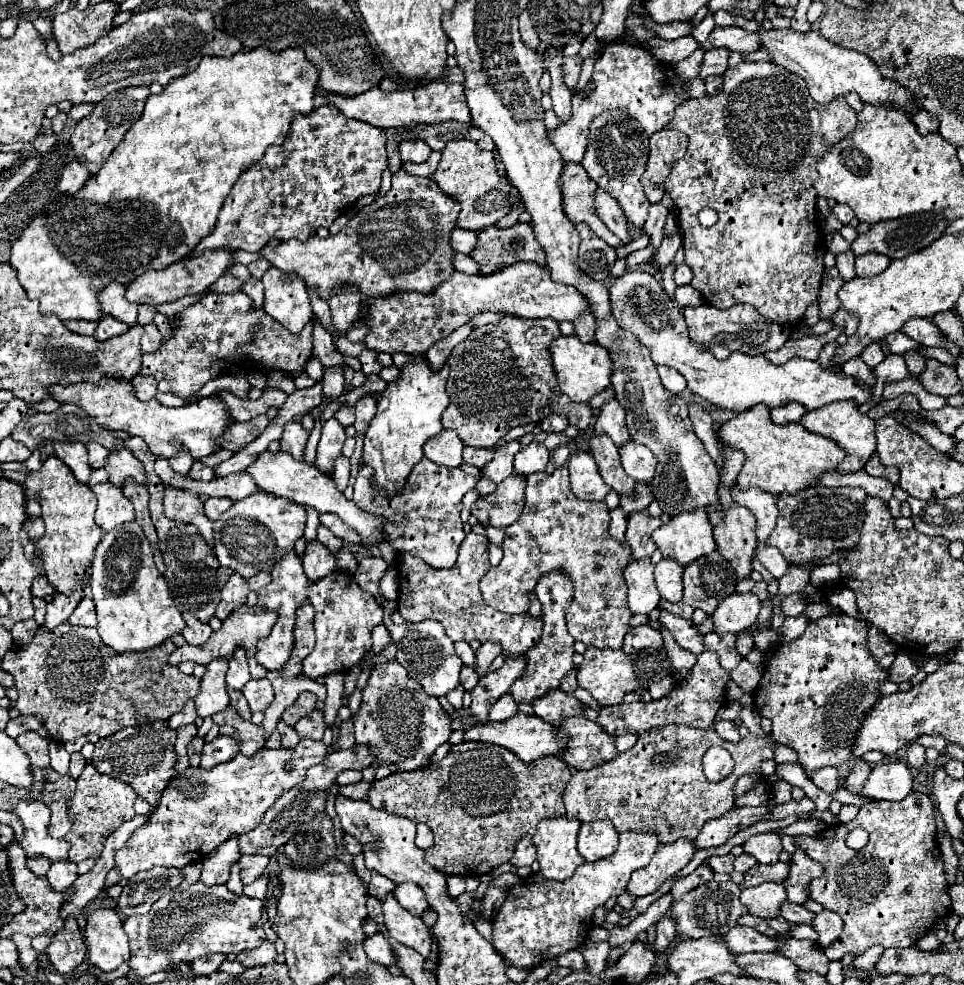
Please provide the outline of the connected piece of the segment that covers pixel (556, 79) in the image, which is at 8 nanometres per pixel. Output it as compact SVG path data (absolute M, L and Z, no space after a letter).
M558 54L548 68L550 76L552 76L552 88L550 88L550 98L552 98L552 110L556 112L556 116L560 118L560 122L568 122L568 118L572 116L572 90L568 90L564 86L562 80L562 54Z

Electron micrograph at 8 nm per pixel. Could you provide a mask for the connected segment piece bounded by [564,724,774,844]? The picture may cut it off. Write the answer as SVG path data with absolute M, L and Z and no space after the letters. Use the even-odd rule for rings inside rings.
M678 724L652 728L644 734L640 734L636 744L630 750L618 754L614 760L604 762L604 764L600 764L592 770L578 770L576 774L572 774L572 778L570 778L570 782L566 784L566 790L564 790L566 816L576 818L582 824L594 822L594 820L610 820L618 832L652 830L660 836L662 844L674 842L682 836L694 840L706 820L718 818L734 806L734 788L736 788L738 778L742 774L750 774L754 778L760 776L762 774L760 764L768 758L774 758L774 748L770 746L768 740L756 738L754 734L748 734L738 744L732 744L732 742L724 742L722 738L718 738L714 728L694 730L690 726L678 726ZM714 744L726 748L736 762L734 772L722 782L708 782L704 778L704 772L702 772L702 756Z

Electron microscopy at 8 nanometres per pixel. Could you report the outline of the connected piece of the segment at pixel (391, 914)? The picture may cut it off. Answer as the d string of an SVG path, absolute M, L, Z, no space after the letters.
M388 894L384 900L384 926L390 938L408 948L414 948L424 958L428 958L432 952L430 928L422 922L422 918L408 914L408 910L404 910L392 894Z

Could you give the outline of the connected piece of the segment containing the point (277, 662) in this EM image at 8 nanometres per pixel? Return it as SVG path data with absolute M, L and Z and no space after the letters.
M292 550L288 552L274 568L272 568L272 582L268 586L264 586L260 592L258 592L258 606L266 608L266 610L272 610L278 614L278 622L276 626L272 628L272 634L268 638L262 638L260 644L256 644L256 654L254 658L258 660L260 666L264 666L266 670L282 670L284 664L288 662L290 654L292 654L292 648L294 648L294 618L296 618L296 610L300 606L304 606L304 602L312 602L314 610L316 610L316 616L314 616L314 630L316 630L316 646L312 650L312 654L308 654L302 662L302 674L308 676L308 678L318 678L318 676L326 676L330 672L348 672L352 666L360 664L362 658L366 656L366 652L370 650L372 646L372 630L382 624L382 608L376 604L374 596L366 590L362 590L358 586L358 582L354 580L352 574L344 572L344 570L334 570L332 574L328 574L326 578L322 578L320 582L308 582L308 576L304 574L304 568L302 568L302 560L300 556Z

